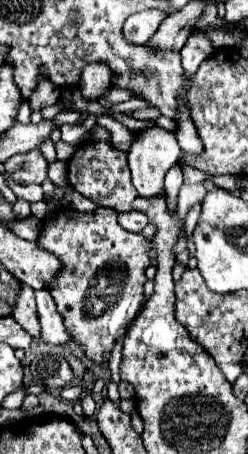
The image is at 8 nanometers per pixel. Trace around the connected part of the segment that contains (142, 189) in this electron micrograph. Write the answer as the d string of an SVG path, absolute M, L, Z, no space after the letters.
M163 128L143 130L129 150L129 170L135 190L145 198L157 198L165 192L163 178L179 158L179 144L173 132Z

